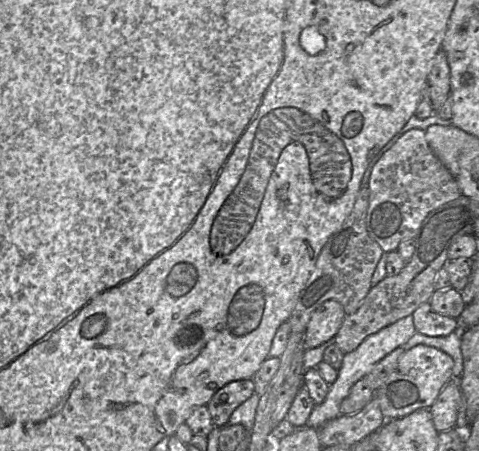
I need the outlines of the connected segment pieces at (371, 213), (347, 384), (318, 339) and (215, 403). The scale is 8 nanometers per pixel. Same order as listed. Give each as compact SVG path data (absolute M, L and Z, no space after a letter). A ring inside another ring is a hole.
M421 129L403 134L381 156L370 175L368 189L366 229L385 253L397 251L404 239L414 239L431 211L461 196L456 179L430 149Z
M413 314L409 315L392 325L389 325L379 332L368 336L354 351L345 354L342 365L338 370L336 381L330 385L328 394L323 403L315 405L306 426L320 429L328 421L341 415L340 408L342 401L348 396L353 385L363 379L376 364L388 354L402 347L416 333Z
M327 300L311 315L304 333L306 349L316 348L330 341L338 333L346 316L343 306L335 300Z
M253 379L232 381L219 389L207 404L213 424L226 425L232 412L254 393Z

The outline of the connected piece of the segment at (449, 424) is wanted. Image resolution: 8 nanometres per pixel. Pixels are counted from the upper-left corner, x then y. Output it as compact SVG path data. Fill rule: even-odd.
M452 379L444 386L434 404L430 407L433 424L439 433L456 427L460 404L459 379Z

